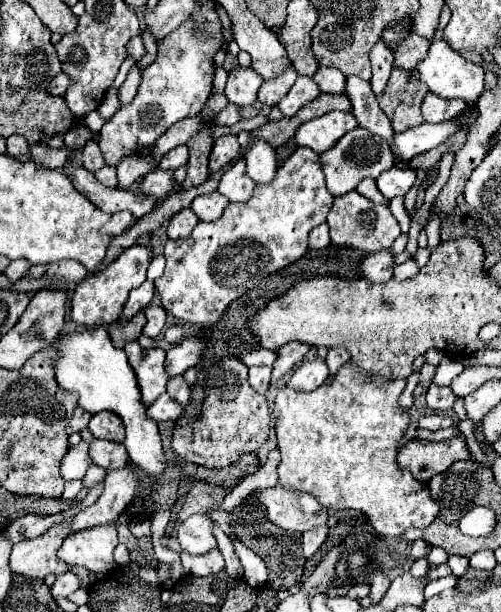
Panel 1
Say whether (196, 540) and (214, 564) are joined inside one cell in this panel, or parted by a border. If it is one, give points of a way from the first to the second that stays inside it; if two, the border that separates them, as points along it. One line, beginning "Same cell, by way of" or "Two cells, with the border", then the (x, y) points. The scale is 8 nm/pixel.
Two cells, with the border (183, 551), (186, 551), (191, 555), (197, 556), (204, 555), (205, 553), (210, 553), (213, 552), (215, 549), (218, 549)

